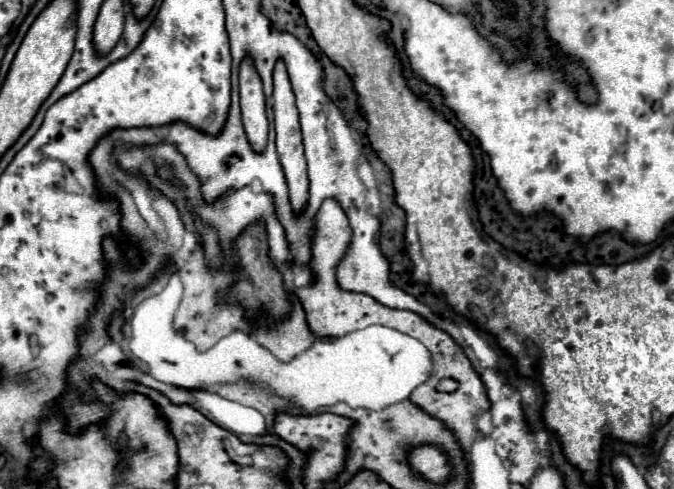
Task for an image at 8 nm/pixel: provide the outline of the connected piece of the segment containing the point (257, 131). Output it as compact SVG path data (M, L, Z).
M248 59L240 65L240 109L248 143L254 153L262 153L268 139L268 119L262 81Z

